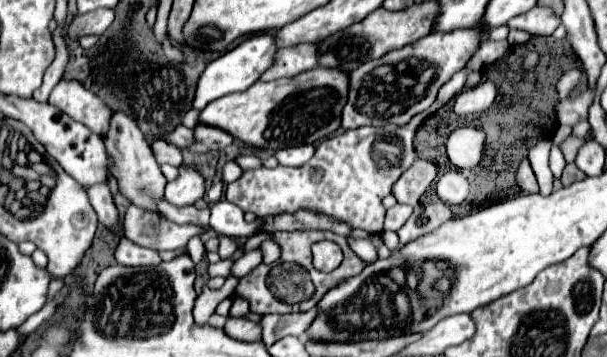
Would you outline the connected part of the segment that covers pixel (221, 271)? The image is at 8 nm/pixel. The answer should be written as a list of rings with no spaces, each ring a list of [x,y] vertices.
[[[221,259],[221,261],[217,261],[217,263],[209,263],[209,267],[207,267],[207,273],[211,275],[211,277],[227,277],[229,275],[229,267],[231,267],[231,259]]]

